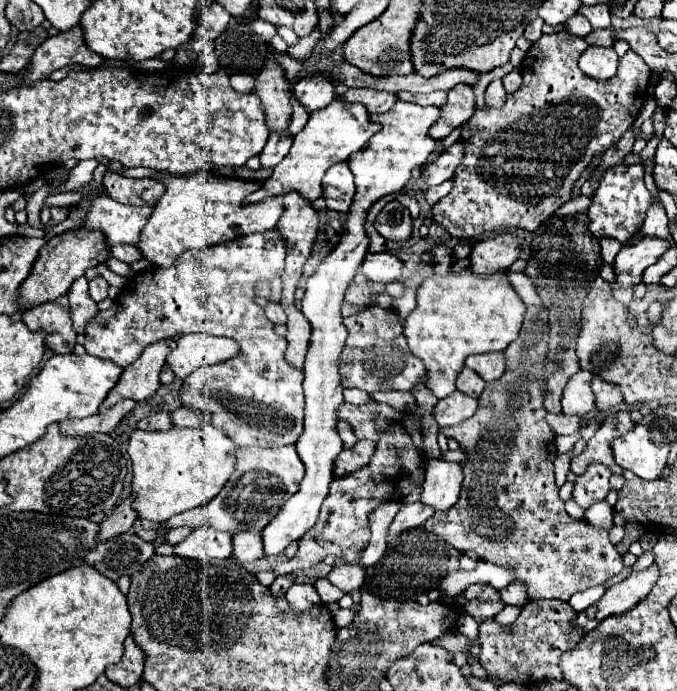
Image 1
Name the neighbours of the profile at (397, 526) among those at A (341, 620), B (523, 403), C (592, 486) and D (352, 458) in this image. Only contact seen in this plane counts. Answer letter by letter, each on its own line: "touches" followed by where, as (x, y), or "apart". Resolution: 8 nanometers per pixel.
A: apart
B: touches (428, 519)
C: apart
D: apart

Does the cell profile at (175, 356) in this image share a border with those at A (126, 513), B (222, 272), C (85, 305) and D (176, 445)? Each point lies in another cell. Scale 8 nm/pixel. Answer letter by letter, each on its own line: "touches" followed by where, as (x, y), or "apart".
A: apart
B: touches (220, 361)
C: apart
D: apart

